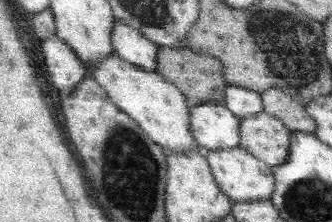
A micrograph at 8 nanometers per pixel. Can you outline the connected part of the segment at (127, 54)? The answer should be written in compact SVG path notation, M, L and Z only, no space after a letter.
M116 18L113 28L113 47L116 54L124 60L154 72L157 69L159 45L142 32L128 23L123 23Z

